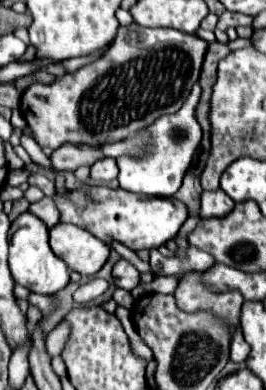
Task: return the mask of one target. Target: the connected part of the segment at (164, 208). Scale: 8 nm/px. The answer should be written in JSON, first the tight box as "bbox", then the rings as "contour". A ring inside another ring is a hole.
{"bbox":[54,186,188,250],"contour":[[[78,186],[66,194],[56,194],[54,202],[60,212],[60,222],[70,222],[76,226],[86,228],[96,238],[102,238],[106,244],[120,242],[130,250],[144,250],[144,248],[158,248],[174,238],[188,218],[188,210],[182,202],[176,204],[170,198],[152,198],[152,196],[138,196],[126,192],[122,188],[108,188],[108,186]]]}

